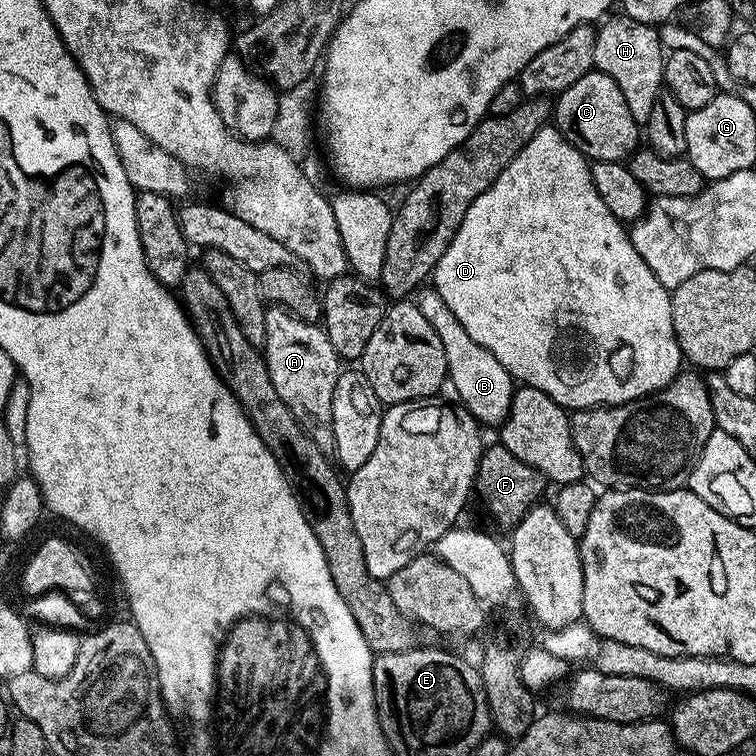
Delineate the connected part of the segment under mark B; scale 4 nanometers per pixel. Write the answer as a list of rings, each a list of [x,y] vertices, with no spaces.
[[[453,323],[452,340],[450,336],[450,346],[446,347],[446,358],[448,359],[448,380],[450,384],[456,387],[456,392],[460,395],[459,403],[471,414],[481,425],[496,424],[503,425],[509,416],[512,404],[512,395],[514,393],[514,378],[466,330],[461,324]]]

